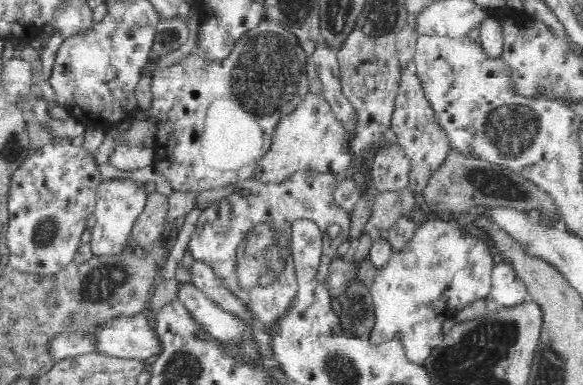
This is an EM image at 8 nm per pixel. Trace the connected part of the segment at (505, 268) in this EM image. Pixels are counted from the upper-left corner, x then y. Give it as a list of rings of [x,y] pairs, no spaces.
[[[496,260],[492,267],[491,296],[497,305],[504,308],[521,306],[527,301],[527,288],[517,272],[503,261]]]

